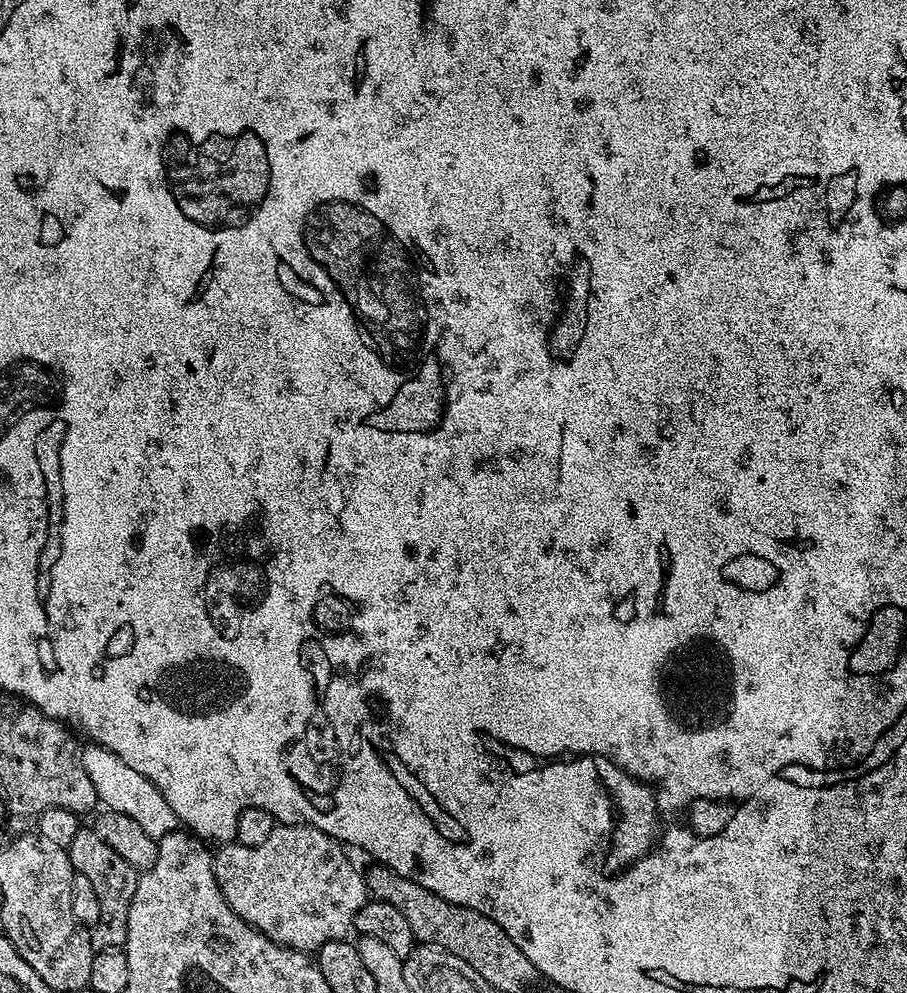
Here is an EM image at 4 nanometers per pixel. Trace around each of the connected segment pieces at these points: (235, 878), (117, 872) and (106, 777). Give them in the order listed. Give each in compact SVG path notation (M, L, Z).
M280 824L270 834L270 838L266 838L266 842L261 842L259 846L242 846L233 842L217 847L214 852L212 869L214 870L214 878L222 890L222 898L228 903L230 910L234 910L234 914L238 914L238 918L242 918L250 927L258 929L262 934L266 934L266 938L270 938L274 942L284 944L299 952L315 954L322 946L326 946L326 942L345 939L353 931L354 914L358 914L364 901L369 899L368 887L364 885L364 872L361 869L356 869L352 865L351 858L344 852L347 852L345 845L322 830L312 828L308 824Z
M88 826L81 827L80 832L74 834L74 842L70 842L66 851L75 875L84 876L85 882L96 895L96 929L93 927L90 932L93 941L101 949L123 949L130 922L130 902L134 902L138 879L136 869L119 854L114 854L114 850L110 850L110 846L106 846L106 842L102 842L102 838L98 838L98 834Z
M85 743L80 757L86 774L90 774L90 782L94 782L96 799L101 805L104 804L103 807L107 811L126 814L126 818L134 818L134 822L138 822L138 826L142 826L142 830L146 830L146 834L153 836L156 841L161 840L166 834L177 831L178 821L174 810L170 810L170 802L162 798L154 782L142 778L138 770L126 766L122 758L118 758L100 744Z

